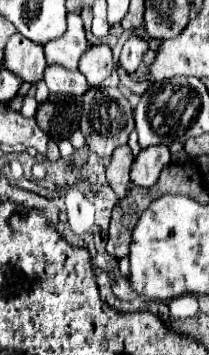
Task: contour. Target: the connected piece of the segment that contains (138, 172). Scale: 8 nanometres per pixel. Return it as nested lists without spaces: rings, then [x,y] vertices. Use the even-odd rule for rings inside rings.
[[[152,146],[140,150],[132,164],[130,178],[140,188],[150,188],[156,184],[160,170],[170,162],[170,150],[166,146]]]

